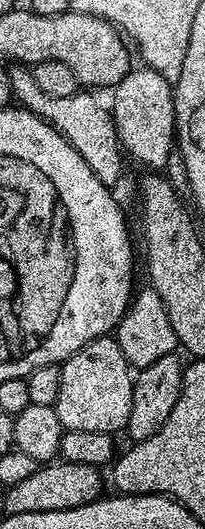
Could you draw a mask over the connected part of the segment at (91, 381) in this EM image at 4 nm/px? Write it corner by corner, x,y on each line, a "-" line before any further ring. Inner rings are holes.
117,337
92,340
67,362
61,363
61,367
60,396
53,408
60,416
63,431
104,432
111,436
117,435
117,430
125,431
132,412
135,375
124,352
120,352

